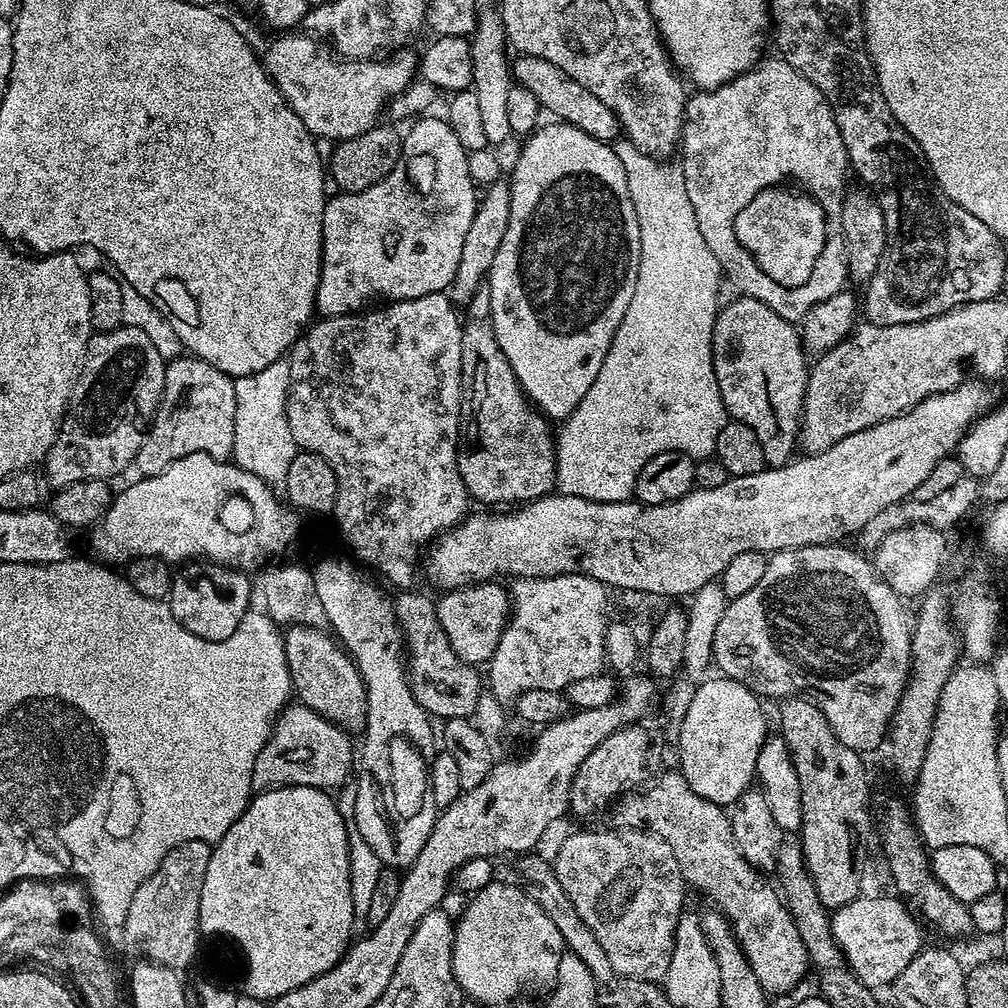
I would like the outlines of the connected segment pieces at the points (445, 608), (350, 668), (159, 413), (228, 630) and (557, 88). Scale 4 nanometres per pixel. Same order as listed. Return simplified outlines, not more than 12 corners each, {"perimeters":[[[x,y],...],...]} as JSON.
{"perimeters":[[[503,583],[436,600],[454,654],[487,665],[512,610]],[[323,629],[283,637],[299,703],[363,731],[368,695],[354,659]],[[181,354],[167,361],[134,461],[157,476],[178,458],[228,460],[233,377]],[[188,562],[167,606],[190,634],[222,642],[250,610],[244,570]],[[523,54],[511,79],[545,113],[605,142],[620,119],[582,82]]]}

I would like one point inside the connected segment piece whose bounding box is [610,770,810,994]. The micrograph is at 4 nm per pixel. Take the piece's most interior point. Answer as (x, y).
(700, 833)

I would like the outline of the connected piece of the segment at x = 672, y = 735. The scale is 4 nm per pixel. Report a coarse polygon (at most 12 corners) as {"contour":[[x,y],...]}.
{"contour":[[719,581],[689,599],[683,662],[668,700],[666,738],[682,720],[712,664],[727,608]]}

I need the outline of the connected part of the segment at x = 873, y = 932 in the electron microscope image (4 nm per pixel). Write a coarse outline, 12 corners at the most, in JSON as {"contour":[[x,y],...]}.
{"contour":[[861,894],[831,913],[848,967],[873,990],[922,948],[903,899]]}

